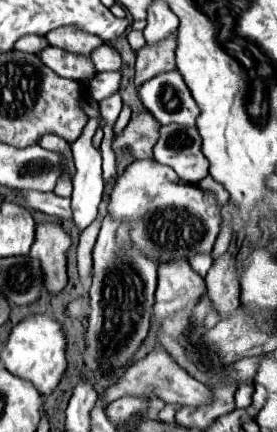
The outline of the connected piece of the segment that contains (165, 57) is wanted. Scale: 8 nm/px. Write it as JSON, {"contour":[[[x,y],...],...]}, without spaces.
{"contour":[[[169,36],[165,44],[157,44],[157,48],[141,48],[137,52],[135,86],[141,88],[153,76],[169,70],[175,70],[175,36]]]}

